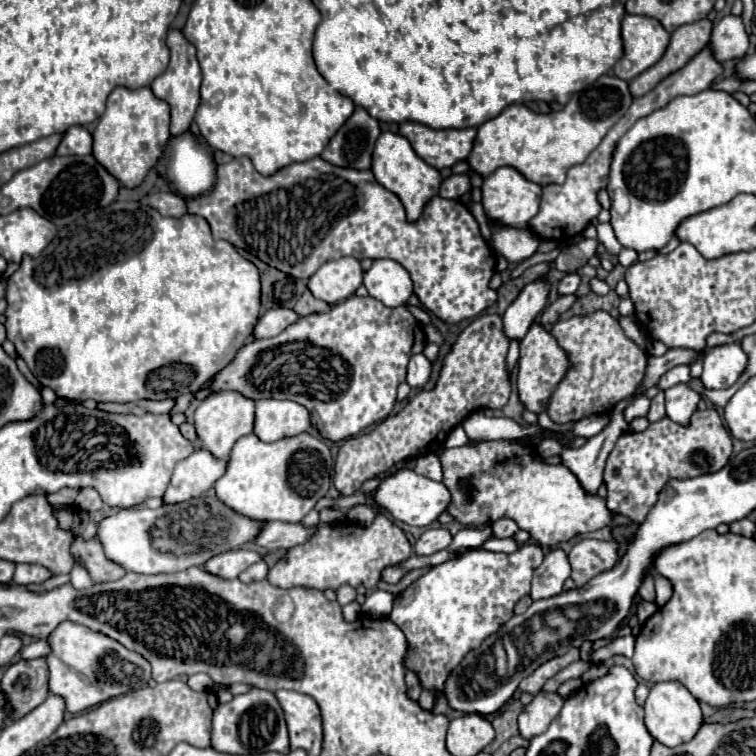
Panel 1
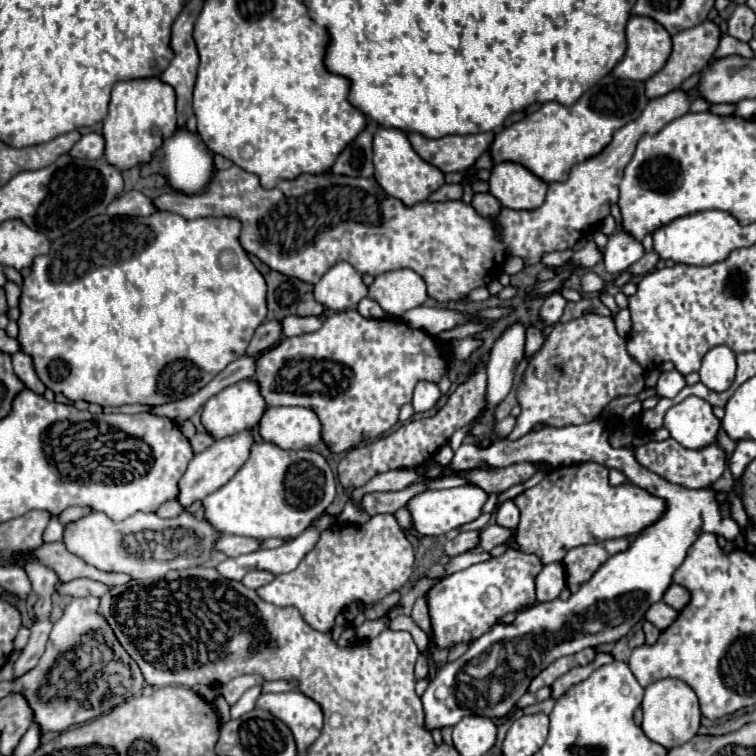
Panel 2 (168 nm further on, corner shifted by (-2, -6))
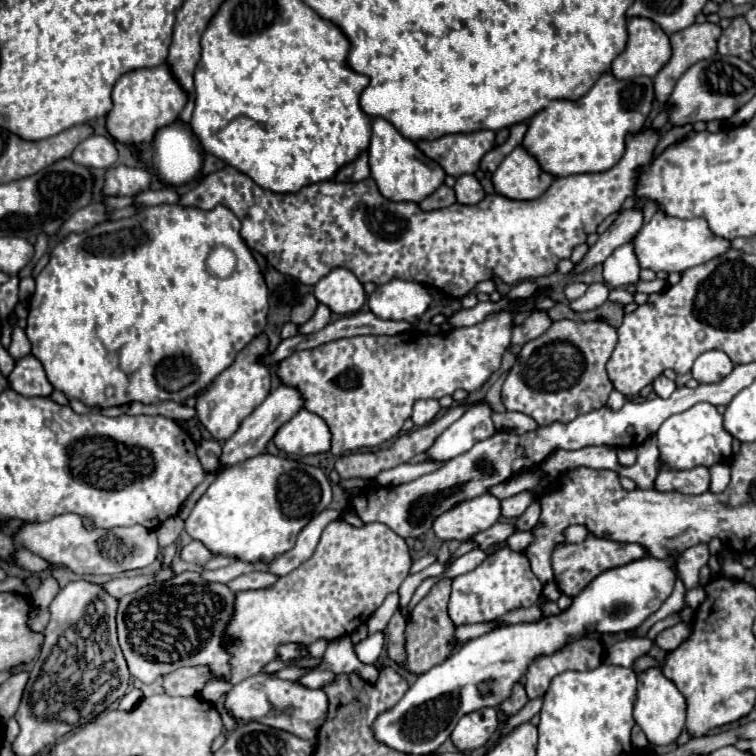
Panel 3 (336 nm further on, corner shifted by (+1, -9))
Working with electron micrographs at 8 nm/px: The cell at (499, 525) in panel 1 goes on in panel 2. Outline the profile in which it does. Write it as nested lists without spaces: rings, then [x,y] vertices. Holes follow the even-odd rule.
[[[509,499],[497,509],[497,523],[509,529],[515,529],[519,525],[519,509],[517,505]]]

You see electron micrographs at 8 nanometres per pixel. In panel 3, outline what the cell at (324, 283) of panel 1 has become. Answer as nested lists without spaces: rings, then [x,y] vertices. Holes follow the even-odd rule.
[[[334,268],[314,286],[314,296],[334,314],[354,314],[366,302],[366,292],[348,268]]]

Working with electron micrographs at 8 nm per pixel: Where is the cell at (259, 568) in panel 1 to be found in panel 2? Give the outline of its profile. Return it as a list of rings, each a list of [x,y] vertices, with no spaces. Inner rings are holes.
[[[251,571],[251,573],[247,573],[247,575],[243,577],[241,583],[243,583],[245,587],[249,587],[249,589],[259,589],[261,585],[267,585],[273,577],[275,577],[275,575],[269,573],[269,571]]]

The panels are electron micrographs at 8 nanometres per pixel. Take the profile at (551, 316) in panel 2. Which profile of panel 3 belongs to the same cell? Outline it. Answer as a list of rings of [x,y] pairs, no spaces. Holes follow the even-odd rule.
[[[534,310],[530,316],[514,328],[512,332],[512,344],[526,344],[528,340],[534,340],[536,336],[542,336],[552,326],[552,320],[546,310]]]

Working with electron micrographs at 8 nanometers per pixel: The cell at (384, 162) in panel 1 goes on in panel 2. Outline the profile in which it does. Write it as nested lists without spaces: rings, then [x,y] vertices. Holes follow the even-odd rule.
[[[377,127],[373,137],[373,165],[374,177],[383,187],[383,191],[395,199],[401,199],[405,205],[415,205],[425,201],[433,191],[437,191],[445,183],[443,173],[415,153],[415,149],[407,139],[407,133],[401,129]]]

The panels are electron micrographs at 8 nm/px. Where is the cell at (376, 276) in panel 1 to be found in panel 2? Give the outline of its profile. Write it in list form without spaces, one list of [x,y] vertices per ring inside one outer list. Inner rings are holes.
[[[397,269],[375,277],[369,287],[369,297],[381,305],[385,313],[399,315],[419,307],[427,299],[425,281],[411,269]]]

